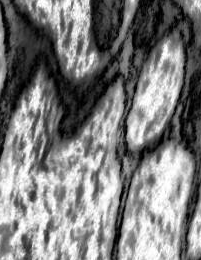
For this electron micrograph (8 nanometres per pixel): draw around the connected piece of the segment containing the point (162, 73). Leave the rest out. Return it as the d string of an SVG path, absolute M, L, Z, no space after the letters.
M171 31L169 35L165 35L161 41L153 45L139 73L137 89L133 95L133 105L125 119L125 133L127 133L125 143L131 155L141 155L145 149L155 147L161 141L175 113L177 101L181 97L183 75L185 75L185 45L183 45L181 33Z

